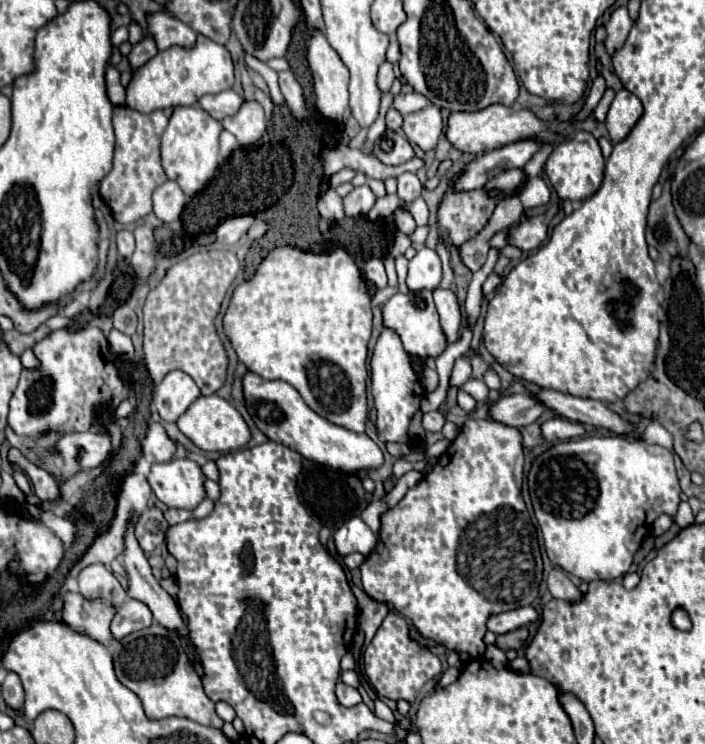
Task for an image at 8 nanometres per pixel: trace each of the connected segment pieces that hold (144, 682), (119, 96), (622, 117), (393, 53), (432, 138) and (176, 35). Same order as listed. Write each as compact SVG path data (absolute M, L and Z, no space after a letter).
M151 624L145 630L133 632L123 640L113 642L111 652L119 682L141 698L145 714L151 720L179 716L199 722L203 726L223 726L223 720L215 714L215 702L209 700L209 696L205 694L201 678L187 660L181 640L175 632L169 632L159 624Z
M109 66L105 80L107 80L107 96L113 102L113 106L123 106L125 104L125 86L121 84L120 73L117 72L117 68Z
M625 88L615 94L615 100L611 102L611 108L607 112L605 126L609 130L611 140L617 144L619 140L625 140L639 122L639 116L643 116L643 106L637 96L627 92Z
M396 39L392 40L389 44L389 47L387 49L386 53L386 60L388 62L391 62L393 64L393 69L396 78L401 77L401 73L398 69L398 61L400 59L401 53L400 53L400 46Z
M427 106L419 112L403 116L403 132L409 142L417 144L423 150L435 148L439 136L443 134L443 120L437 106Z
M157 12L149 18L149 32L155 36L159 50L167 50L171 46L193 48L197 40L197 32L189 24L165 12Z

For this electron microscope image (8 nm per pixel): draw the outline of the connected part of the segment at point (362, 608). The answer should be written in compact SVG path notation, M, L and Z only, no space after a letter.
M351 584L351 588L353 588L353 594L355 594L355 598L357 598L357 620L359 628L365 634L363 644L363 649L365 649L369 645L369 642L373 640L375 632L379 630L379 624L381 624L381 622L385 620L385 616L387 616L387 604L373 600L373 598L367 596L361 588L357 588L355 584Z

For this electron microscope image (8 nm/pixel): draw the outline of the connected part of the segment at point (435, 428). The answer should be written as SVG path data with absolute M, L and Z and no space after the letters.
M427 412L423 414L423 428L427 432L441 432L445 424L445 416L441 412Z

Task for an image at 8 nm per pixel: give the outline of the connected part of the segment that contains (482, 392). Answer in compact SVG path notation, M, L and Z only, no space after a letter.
M467 380L461 390L465 390L467 394L471 394L477 402L487 402L487 394L489 394L489 388L483 384L483 380Z

